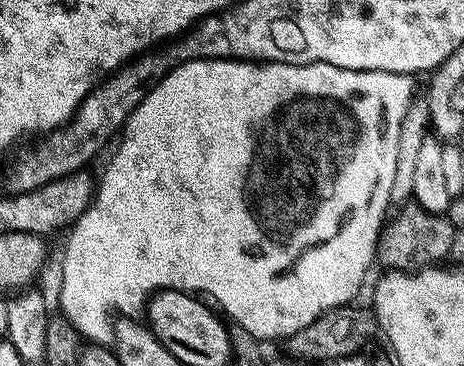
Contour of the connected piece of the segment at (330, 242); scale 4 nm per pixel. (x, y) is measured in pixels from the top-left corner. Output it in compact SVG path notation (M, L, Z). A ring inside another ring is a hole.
M189 59L189 61L188 61L188 62L186 62L186 63L179 63L179 64L178 64L178 66L177 66L177 67L175 67L175 68L173 68L173 69L171 69L171 70L169 70L169 71L167 71L167 72L166 72L166 74L165 74L165 75L163 75L163 76L161 76L161 78L159 78L159 79L158 79L158 80L157 80L157 82L155 82L155 83L158 83L158 84L156 84L156 85L155 85L155 87L154 87L154 88L152 88L152 89L151 89L151 91L150 91L150 92L148 92L148 93L147 93L147 95L146 95L146 96L144 96L144 97L143 97L143 99L142 99L142 96L141 96L141 99L140 99L140 102L139 102L139 103L138 103L138 104L137 104L137 106L135 106L135 109L134 109L134 111L133 111L133 112L132 112L132 114L131 114L131 115L129 115L129 116L128 116L128 117L127 117L127 118L126 118L126 122L125 122L125 124L124 124L124 126L123 126L123 127L122 127L122 128L121 128L121 131L120 131L120 136L121 136L121 135L122 135L122 140L120 140L120 141L119 141L119 143L118 143L118 148L116 148L116 149L115 149L115 151L114 151L114 156L112 156L112 157L111 157L111 159L110 159L110 164L108 164L108 165L107 165L107 167L106 167L106 172L104 172L104 173L103 173L103 175L102 175L102 179L101 179L101 175L100 175L100 182L99 182L99 183L98 183L98 184L97 184L97 187L96 187L96 194L95 194L95 196L94 196L94 198L93 198L93 199L91 199L91 200L90 200L90 208L89 208L89 209L87 209L87 210L86 210L86 212L85 212L85 213L83 213L83 215L81 215L81 216L80 216L80 218L78 218L78 220L77 220L77 221L76 221L76 222L74 222L74 223L73 223L73 224L72 224L72 226L71 226L71 227L70 227L70 228L69 228L69 231L68 231L68 234L70 234L70 240L68 240L68 241L67 241L67 243L66 243L66 252L64 252L64 253L63 253L63 255L60 255L60 262L61 262L61 263L62 263L62 265L63 265L63 288L62 288L62 290L60 290L60 301L59 301L59 308L60 308L60 311L61 311L61 314L62 314L62 315L63 315L63 316L65 316L65 318L66 318L66 320L67 320L67 321L68 321L68 322L70 322L70 323L71 323L71 324L72 324L72 326L73 326L73 327L74 327L74 328L75 328L75 330L77 330L77 331L78 331L78 334L79 334L79 336L82 336L82 337L85 337L85 338L86 338L86 335L87 335L87 337L88 337L88 338L90 338L90 339L87 339L87 340L90 340L90 341L102 341L102 340L105 340L105 339L102 339L102 338L104 338L104 337L105 337L105 335L106 335L106 338L107 338L107 336L109 336L109 335L110 335L110 334L111 334L111 331L112 331L112 318L111 318L111 319L110 319L110 314L112 314L112 313L113 313L113 311L119 311L119 313L120 313L120 314L122 314L122 315L119 315L119 316L122 316L122 317L138 317L138 316L141 316L141 315L142 315L142 314L143 314L143 312L145 312L145 310L146 310L146 304L147 304L147 303L149 303L149 302L150 302L150 296L151 296L151 295L153 295L153 294L154 294L154 292L156 292L156 291L188 291L188 292L191 292L191 293L193 293L193 294L194 294L194 295L195 295L195 296L198 296L198 297L205 297L205 298L206 298L206 299L207 299L207 300L210 300L210 299L215 299L215 301L214 301L214 300L210 300L210 301L213 301L213 302L214 302L214 303L215 303L215 304L217 304L217 306L218 306L218 307L219 307L219 308L220 308L220 311L221 311L221 314L222 314L222 315L223 315L223 316L225 316L225 318L226 318L226 319L227 319L227 320L230 320L230 321L233 321L233 322L235 322L235 323L239 323L239 324L240 324L240 325L241 325L241 327L243 327L243 329L244 329L244 330L245 330L245 331L247 331L247 332L248 332L248 333L252 333L252 337L253 337L253 338L254 338L254 339L256 339L256 340L259 340L259 341L265 341L265 339L282 339L282 341L286 341L286 340L289 340L289 338L290 338L290 336L292 336L292 335L295 335L295 334L296 334L296 333L300 333L300 332L301 332L301 331L302 331L302 330L304 330L304 328L306 328L306 327L307 327L307 326L308 326L308 325L312 325L312 324L313 324L313 323L315 323L315 321L316 321L316 320L317 320L317 319L320 319L320 318L322 318L322 316L324 316L324 315L329 315L329 314L330 314L330 312L332 312L332 311L336 311L336 310L338 310L338 308L339 308L339 307L345 307L345 306L347 306L347 304L349 304L349 303L350 303L350 302L351 302L351 300L353 300L353 299L350 299L350 298L352 298L352 297L353 297L353 295L354 295L354 294L356 294L356 293L357 293L357 291L358 291L358 290L360 290L360 289L361 289L361 287L362 287L362 282L364 282L364 281L365 281L365 279L366 279L366 270L368 270L368 269L369 269L369 267L370 267L370 262L372 262L372 263L374 263L374 262L375 262L375 259L376 259L376 252L377 252L377 250L378 250L378 248L379 248L379 236L380 236L380 224L379 224L379 225L378 225L378 222L380 222L380 221L381 221L381 219L382 219L382 214L384 214L384 213L385 213L385 211L386 211L386 210L391 210L391 207L392 207L392 204L391 204L391 203L390 203L390 201L389 201L389 194L390 194L390 192L391 192L391 188L392 188L392 181L394 181L394 178L395 178L395 174L394 174L394 172L393 172L393 171L392 171L392 169L386 169L386 170L385 170L385 172L384 172L384 173L383 173L383 175L382 175L382 155L386 155L386 154L388 154L388 155L387 155L387 156L389 156L389 155L390 155L390 154L391 154L391 151L392 151L392 149L394 149L394 148L395 148L395 147L396 147L396 146L397 146L397 144L398 144L398 138L399 138L399 137L400 137L400 129L401 129L401 122L402 122L402 121L404 121L404 119L405 119L405 111L406 111L406 107L407 107L407 106L409 106L409 104L410 104L410 102L411 102L411 100L412 100L412 92L411 92L411 93L410 93L410 83L412 83L412 79L411 79L411 76L408 76L408 75L401 75L401 74L400 74L400 73L388 73L388 72L387 72L387 71L348 71L348 70L346 70L346 69L344 69L344 68L340 68L340 67L333 67L333 66L332 66L332 65L330 65L330 64L328 64L328 63L268 63L268 62L265 62L265 61L235 61L235 60L232 60L232 59ZM276 97L282 97L282 99L288 99L288 103L274 103L274 99L276 99Z

